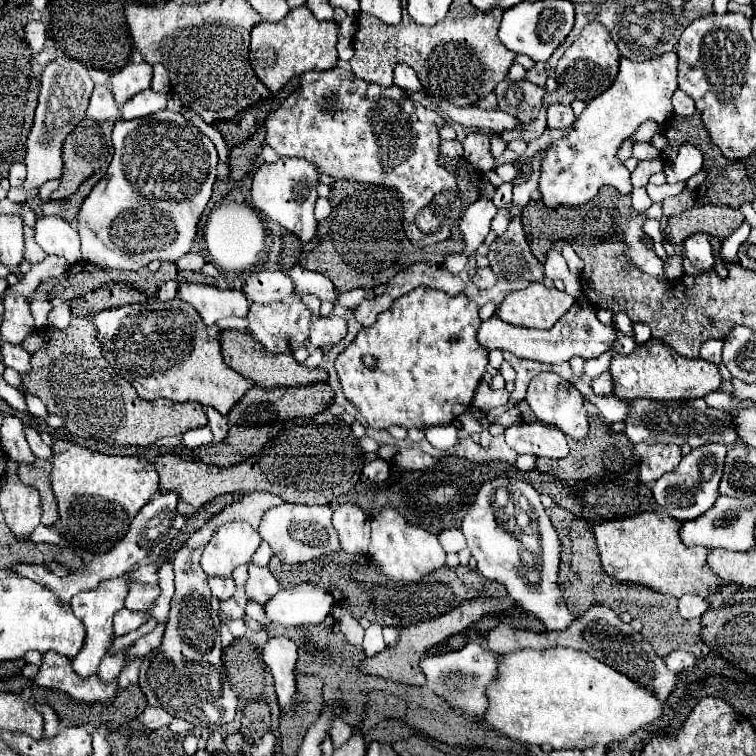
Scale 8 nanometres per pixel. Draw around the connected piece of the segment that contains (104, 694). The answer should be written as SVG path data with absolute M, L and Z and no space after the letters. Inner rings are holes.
M50 650L42 654L42 664L34 680L38 686L62 690L80 702L108 702L116 696L118 690L116 680L102 682L98 674L88 678L78 676L72 670L72 660L68 656Z

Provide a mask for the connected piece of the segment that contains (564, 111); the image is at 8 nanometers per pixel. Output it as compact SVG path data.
M552 104L548 106L548 128L570 128L574 124L576 116L572 114L570 106L564 104Z

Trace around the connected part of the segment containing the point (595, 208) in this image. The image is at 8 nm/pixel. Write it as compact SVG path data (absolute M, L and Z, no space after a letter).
M604 186L598 196L582 206L558 206L558 208L548 208L542 200L532 200L524 210L522 210L522 226L526 232L526 240L530 244L532 254L538 258L538 262L544 264L546 252L550 250L554 240L566 238L568 242L578 242L584 246L594 246L602 242L612 242L614 234L620 238L620 212L616 208L616 192L608 186Z

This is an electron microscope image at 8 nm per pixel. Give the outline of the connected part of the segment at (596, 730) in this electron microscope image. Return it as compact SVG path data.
M554 646L554 648L548 648L548 650L530 650L530 648L526 648L526 650L502 654L500 678L498 678L496 684L492 684L488 688L488 700L490 700L488 710L486 710L486 726L488 728L498 730L498 732L502 732L504 736L508 736L512 740L520 740L520 742L528 742L528 744L536 744L536 746L550 744L554 750L574 750L574 748L586 750L586 748L592 748L592 746L598 746L598 744L612 746L614 742L622 742L622 740L630 738L638 730L646 730L654 720L662 718L662 702L658 700L658 696L650 688L646 688L646 686L634 682L632 678L628 678L626 674L622 674L622 672L618 672L618 670L614 670L614 668L610 668L610 666L606 666L602 662L598 662L588 652L580 652L580 650L572 650L572 648L564 648L564 646Z

